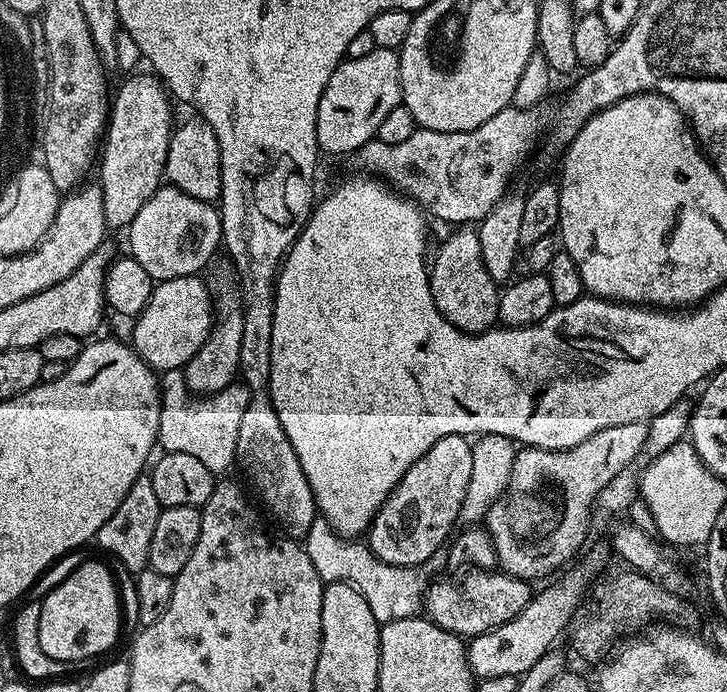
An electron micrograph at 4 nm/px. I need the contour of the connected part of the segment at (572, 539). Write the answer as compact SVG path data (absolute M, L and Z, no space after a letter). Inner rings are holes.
M630 422L598 430L598 434L586 438L586 442L578 442L578 446L566 450L551 452L545 448L521 447L514 458L514 470L510 470L508 488L497 498L494 506L490 506L486 517L486 527L494 542L499 571L517 576L520 580L544 582L555 577L565 566L571 565L585 547L583 544L588 536L588 519L594 513L596 496L602 486L606 486L606 482L610 482L610 478L614 478L614 474L623 468L635 465L636 455L645 451L647 443L648 424Z

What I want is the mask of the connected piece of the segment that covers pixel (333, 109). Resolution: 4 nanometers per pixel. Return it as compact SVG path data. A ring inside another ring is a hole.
M378 48L362 58L347 58L330 74L326 90L318 102L316 133L321 153L340 156L343 152L359 153L367 140L373 139L382 126L382 118L401 103L400 54L394 48Z

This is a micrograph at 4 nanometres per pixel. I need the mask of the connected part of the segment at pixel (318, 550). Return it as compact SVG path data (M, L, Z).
M317 518L312 523L308 533L302 537L302 543L321 580L325 584L353 584L362 594L362 598L366 598L370 610L374 610L374 618L379 624L389 624L392 620L421 615L430 587L430 579L428 580L423 567L407 568L382 562L382 558L378 558L368 549L367 543L353 542L339 536L323 518Z

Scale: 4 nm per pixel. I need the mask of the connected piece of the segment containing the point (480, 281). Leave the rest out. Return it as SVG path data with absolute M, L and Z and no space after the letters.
M460 226L445 238L436 257L431 257L428 281L434 294L434 306L458 330L463 332L484 332L488 328L497 327L500 315L498 302L501 289L490 278L486 271L486 262L482 262L482 246L478 242L476 228Z

